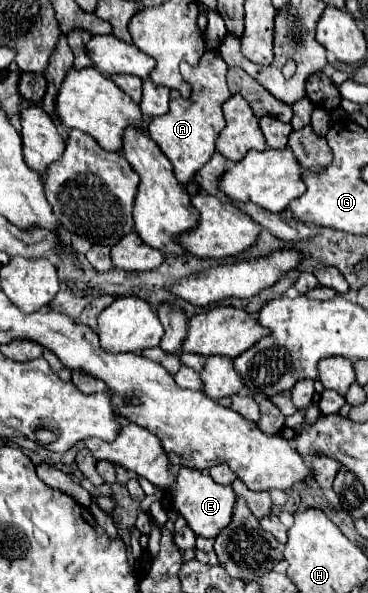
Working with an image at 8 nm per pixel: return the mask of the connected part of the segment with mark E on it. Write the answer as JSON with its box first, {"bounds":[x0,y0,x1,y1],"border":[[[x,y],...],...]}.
{"bounds":[174,468,236,538],"border":[[[180,468],[174,484],[174,510],[188,522],[192,532],[202,538],[216,538],[224,526],[228,526],[232,518],[232,506],[236,502],[236,494],[230,486],[216,484],[208,472],[192,470],[192,468]]]}

